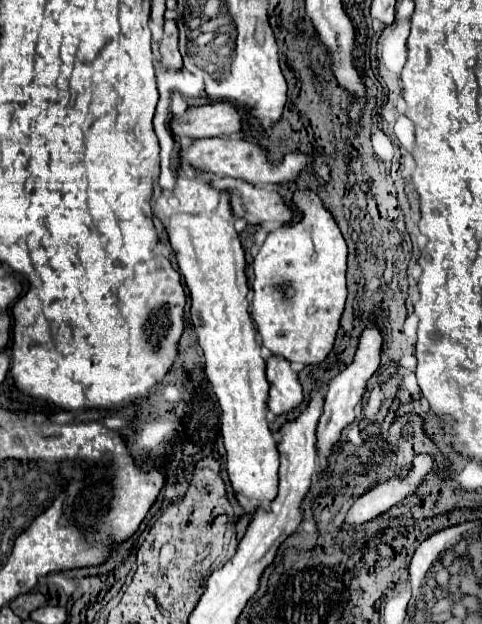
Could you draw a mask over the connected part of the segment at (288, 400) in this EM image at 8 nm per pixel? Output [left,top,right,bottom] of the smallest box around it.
[267,354,303,414]

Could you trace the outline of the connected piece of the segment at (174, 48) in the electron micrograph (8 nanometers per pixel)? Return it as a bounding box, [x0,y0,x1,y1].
[161,20,183,70]

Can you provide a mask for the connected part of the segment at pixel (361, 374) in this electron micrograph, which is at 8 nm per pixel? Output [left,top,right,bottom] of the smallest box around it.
[317,324,383,470]

